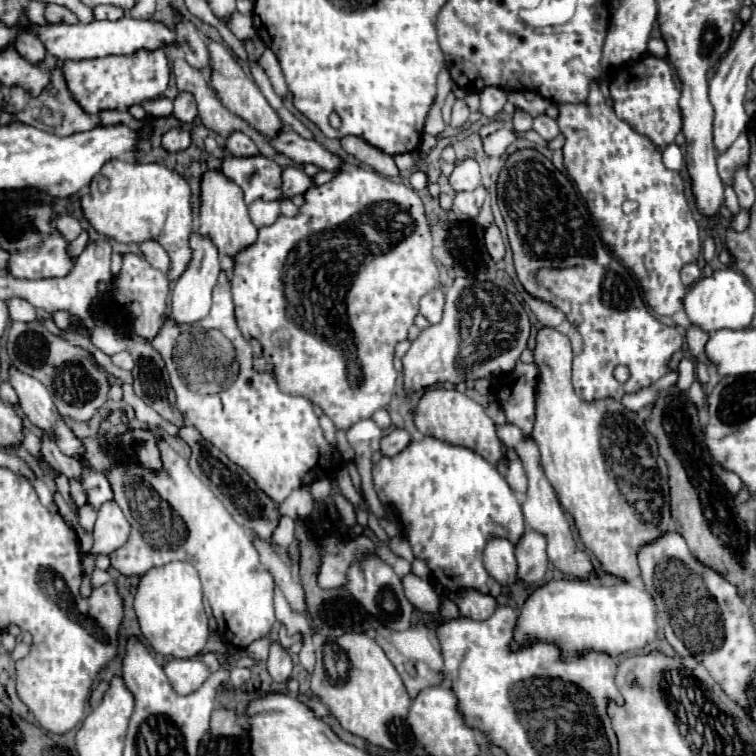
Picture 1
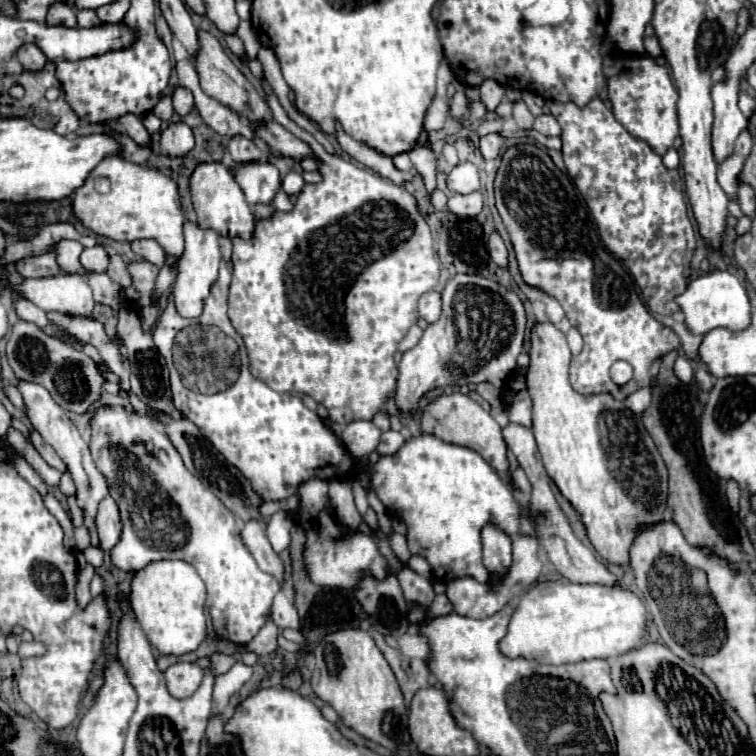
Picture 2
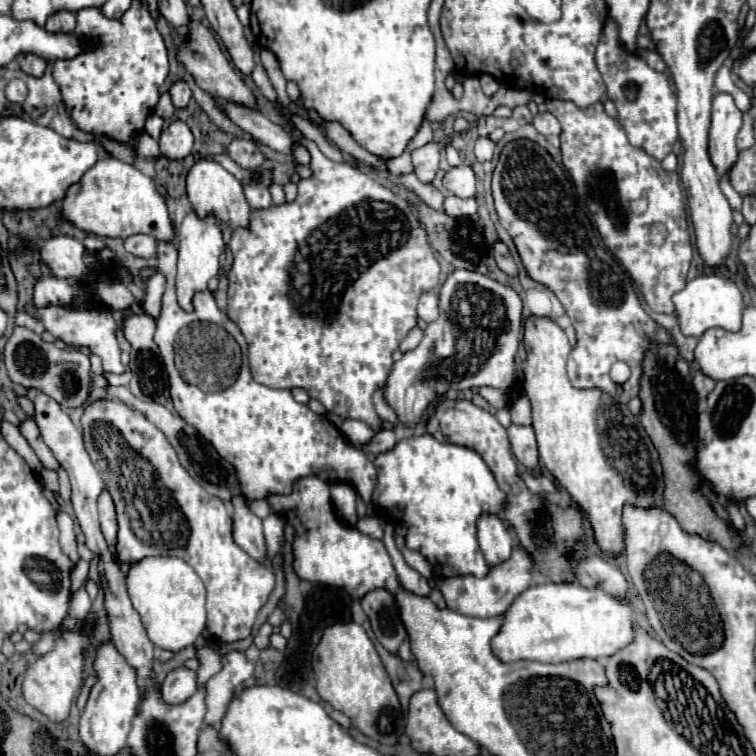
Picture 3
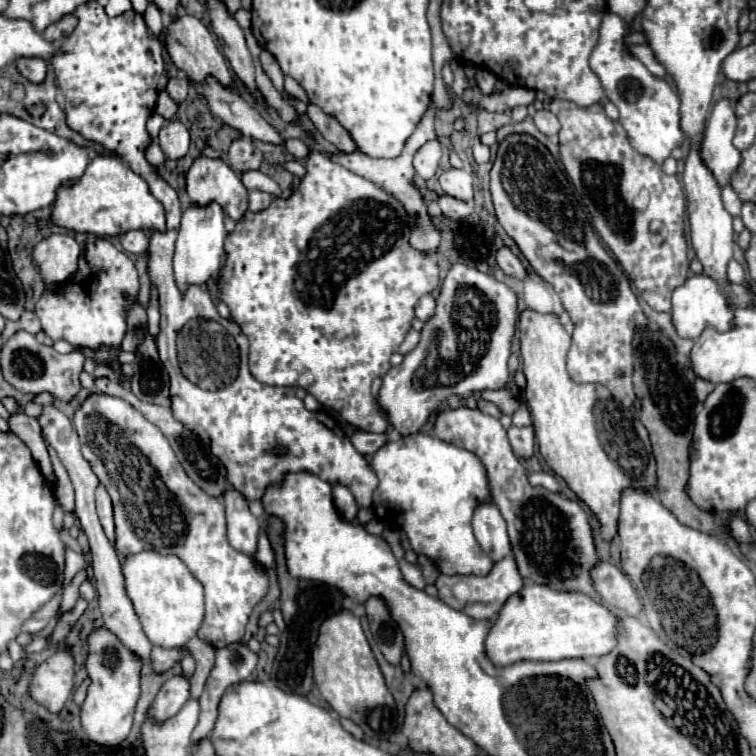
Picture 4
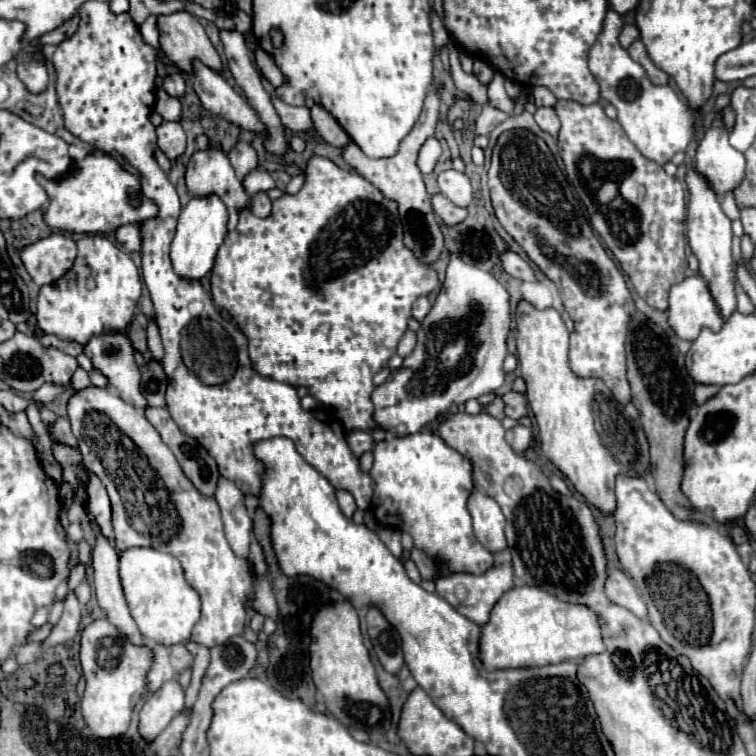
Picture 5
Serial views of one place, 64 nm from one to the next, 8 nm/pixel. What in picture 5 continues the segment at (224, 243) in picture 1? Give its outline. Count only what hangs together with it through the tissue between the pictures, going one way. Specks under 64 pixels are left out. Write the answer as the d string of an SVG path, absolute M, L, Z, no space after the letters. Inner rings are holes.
M210 144L206 150L196 150L186 168L186 186L190 196L218 194L228 208L246 208L248 194L232 172L228 156L220 146Z

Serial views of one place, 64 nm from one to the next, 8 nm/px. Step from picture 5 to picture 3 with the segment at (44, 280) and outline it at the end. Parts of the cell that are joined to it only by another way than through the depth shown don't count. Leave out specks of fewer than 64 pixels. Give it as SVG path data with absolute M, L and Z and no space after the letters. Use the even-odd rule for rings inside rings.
M52 236L40 248L40 258L56 278L82 278L88 268L82 260L84 244L70 236Z

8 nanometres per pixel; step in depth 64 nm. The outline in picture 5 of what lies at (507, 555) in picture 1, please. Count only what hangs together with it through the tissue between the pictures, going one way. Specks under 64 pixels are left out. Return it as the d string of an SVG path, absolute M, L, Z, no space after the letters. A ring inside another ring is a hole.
M480 488L472 492L468 498L468 512L474 522L474 536L478 542L488 548L490 552L500 552L506 548L506 538L504 538L504 514L496 500L492 500L488 494L484 494Z

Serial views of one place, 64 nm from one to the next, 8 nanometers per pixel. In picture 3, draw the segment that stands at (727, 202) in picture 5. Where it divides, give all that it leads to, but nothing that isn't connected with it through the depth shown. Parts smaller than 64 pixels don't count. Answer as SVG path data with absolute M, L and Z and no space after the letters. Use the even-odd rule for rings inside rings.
M722 176L722 180L720 180L720 188L722 188L722 192L724 192L724 196L726 196L730 208L732 208L734 212L738 212L738 210L742 208L742 196L732 188L728 176Z

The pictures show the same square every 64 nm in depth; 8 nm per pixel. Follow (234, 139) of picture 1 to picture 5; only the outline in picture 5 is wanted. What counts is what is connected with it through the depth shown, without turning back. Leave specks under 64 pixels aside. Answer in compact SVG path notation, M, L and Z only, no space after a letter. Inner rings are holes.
M240 140L240 142L232 148L232 152L230 152L228 156L230 156L232 168L234 168L238 180L244 180L244 176L258 166L258 154L256 154L256 150L254 150L248 142L242 142L242 140Z

